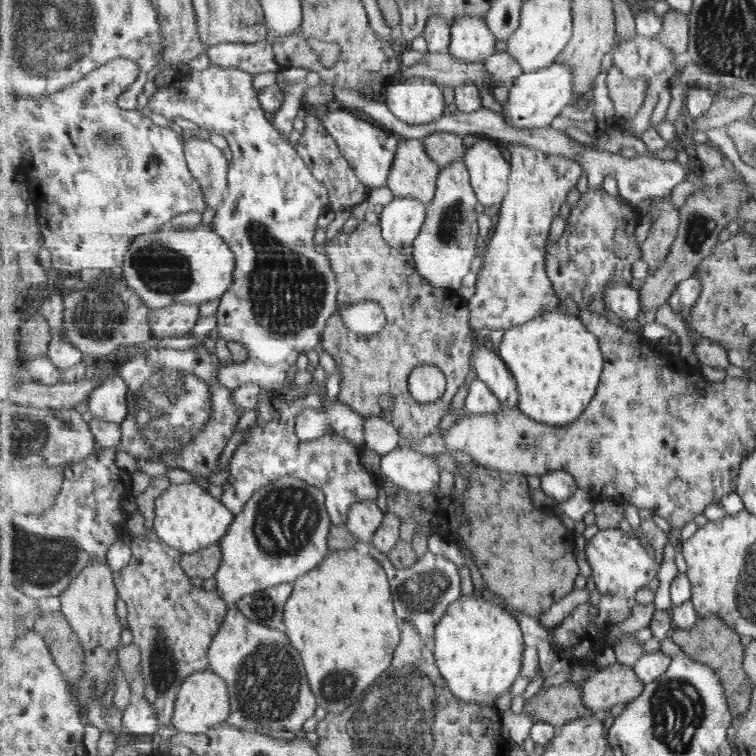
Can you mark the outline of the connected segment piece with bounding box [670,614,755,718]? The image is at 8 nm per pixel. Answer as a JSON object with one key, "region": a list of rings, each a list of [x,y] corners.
{"region":[[[711,614],[709,617],[699,619],[691,629],[678,630],[673,628],[670,636],[673,640],[678,636],[685,638],[685,648],[687,648],[687,638],[689,639],[691,658],[701,660],[701,664],[709,664],[713,668],[713,672],[717,672],[717,676],[721,676],[721,682],[725,686],[725,694],[728,697],[729,708],[734,718],[743,716],[752,706],[752,694],[755,687],[744,669],[746,648],[741,644],[740,633],[730,624],[727,624],[719,614]]]}

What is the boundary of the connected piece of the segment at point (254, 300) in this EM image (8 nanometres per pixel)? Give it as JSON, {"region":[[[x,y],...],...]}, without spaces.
{"region":[[[210,64],[207,69],[191,71],[189,76],[173,84],[173,90],[179,88],[179,94],[171,94],[171,112],[169,96],[164,96],[163,89],[157,89],[149,106],[155,110],[157,101],[157,112],[161,108],[167,118],[183,116],[210,133],[224,136],[229,144],[233,154],[228,170],[229,188],[224,201],[216,209],[210,227],[224,237],[236,253],[236,271],[232,288],[220,299],[217,330],[225,341],[243,344],[249,357],[242,363],[219,365],[215,378],[217,383],[233,391],[247,384],[281,391],[297,358],[301,353],[313,351],[322,342],[328,321],[341,311],[338,300],[340,285],[327,254],[315,250],[319,218],[330,210],[332,204],[329,188],[313,176],[312,169],[305,164],[296,146],[273,124],[272,117],[261,105],[260,92],[253,86],[253,75],[245,69]]]}

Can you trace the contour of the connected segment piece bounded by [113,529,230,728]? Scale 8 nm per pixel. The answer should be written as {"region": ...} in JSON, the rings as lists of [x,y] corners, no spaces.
{"region":[[[154,529],[148,531],[144,538],[137,538],[131,542],[132,559],[126,568],[114,571],[116,586],[120,596],[125,600],[128,614],[126,620],[133,634],[133,642],[142,652],[142,672],[145,677],[145,692],[143,698],[155,705],[161,728],[168,722],[173,722],[176,700],[181,684],[193,672],[210,670],[208,652],[220,631],[221,625],[228,616],[228,605],[221,594],[215,591],[205,591],[191,583],[191,577],[182,568],[183,553],[171,545],[162,542]]]}

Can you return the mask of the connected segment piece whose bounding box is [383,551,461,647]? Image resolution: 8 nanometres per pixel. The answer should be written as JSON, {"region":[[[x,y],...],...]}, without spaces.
{"region":[[[427,551],[423,557],[420,557],[417,564],[409,569],[397,569],[389,556],[383,560],[383,564],[385,564],[385,570],[389,572],[389,582],[393,584],[393,592],[397,592],[394,605],[400,620],[413,621],[425,644],[432,647],[437,630],[436,624],[441,622],[448,607],[461,598],[458,566],[449,558],[430,551]]]}

